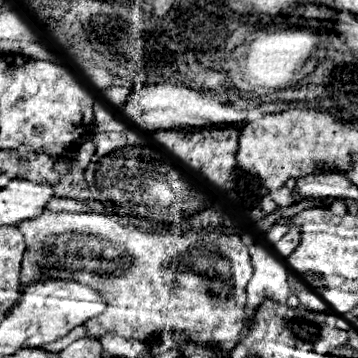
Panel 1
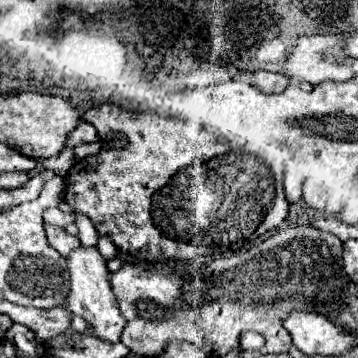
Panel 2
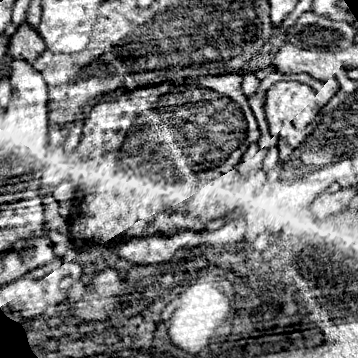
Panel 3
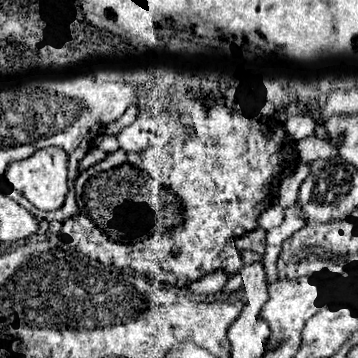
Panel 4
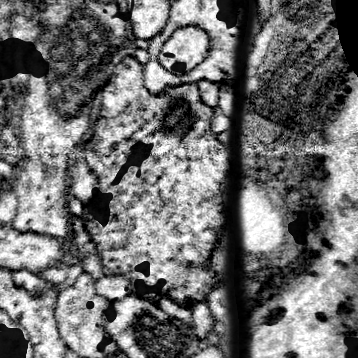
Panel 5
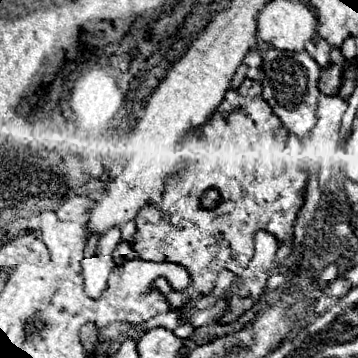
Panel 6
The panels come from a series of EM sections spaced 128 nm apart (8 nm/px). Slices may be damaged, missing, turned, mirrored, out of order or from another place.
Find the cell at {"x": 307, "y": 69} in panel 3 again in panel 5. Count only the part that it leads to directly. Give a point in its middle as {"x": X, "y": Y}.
{"x": 148, "y": 7}

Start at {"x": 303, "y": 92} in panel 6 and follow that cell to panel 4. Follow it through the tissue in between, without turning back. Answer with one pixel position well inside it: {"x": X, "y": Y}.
{"x": 332, "y": 191}

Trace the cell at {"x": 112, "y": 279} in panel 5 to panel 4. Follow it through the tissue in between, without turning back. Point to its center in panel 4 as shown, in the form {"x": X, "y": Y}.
{"x": 271, "y": 219}

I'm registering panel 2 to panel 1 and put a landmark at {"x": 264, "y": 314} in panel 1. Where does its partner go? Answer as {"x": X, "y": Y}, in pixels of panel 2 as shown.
{"x": 94, "y": 321}

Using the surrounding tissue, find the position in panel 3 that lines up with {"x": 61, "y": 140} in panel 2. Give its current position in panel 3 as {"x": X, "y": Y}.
{"x": 125, "y": 264}

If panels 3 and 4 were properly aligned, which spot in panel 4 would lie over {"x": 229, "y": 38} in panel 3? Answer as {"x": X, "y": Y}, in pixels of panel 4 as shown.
{"x": 49, "y": 265}

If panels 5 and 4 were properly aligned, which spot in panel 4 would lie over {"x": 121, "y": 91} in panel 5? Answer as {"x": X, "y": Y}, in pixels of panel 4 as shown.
{"x": 95, "y": 257}

